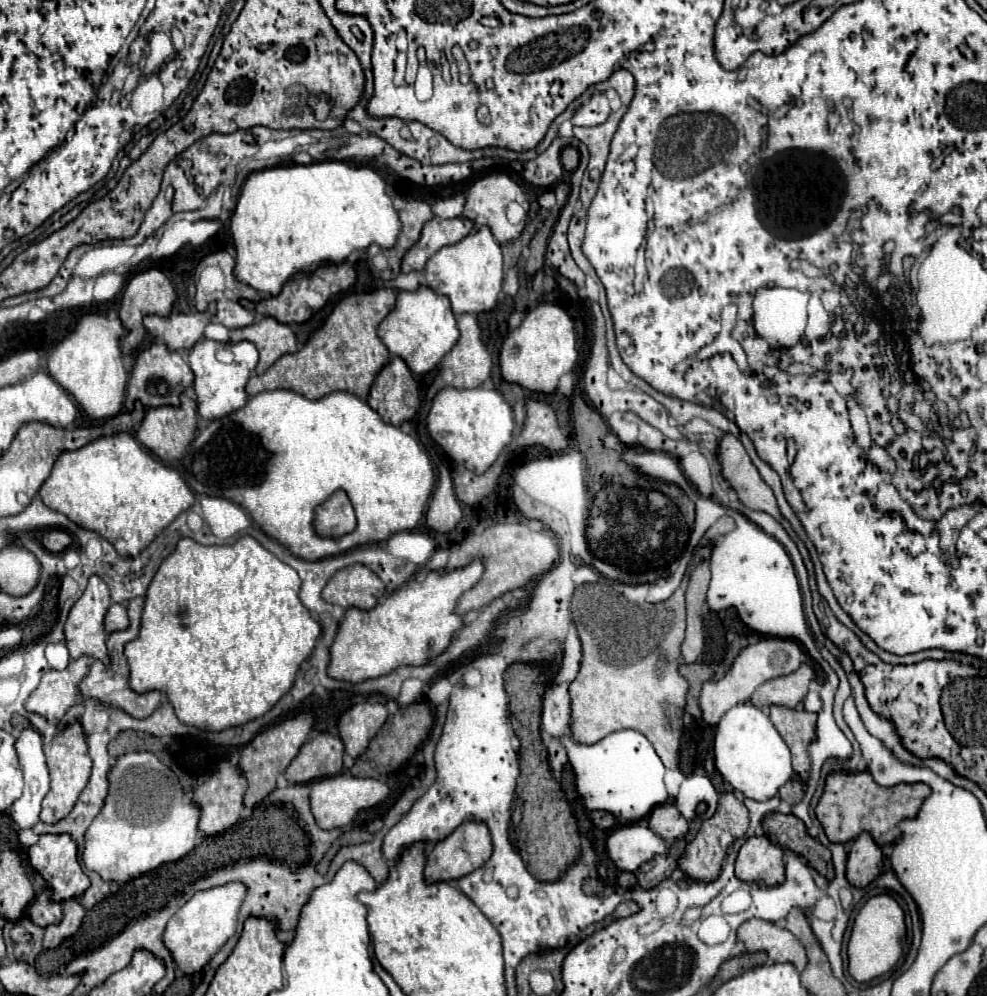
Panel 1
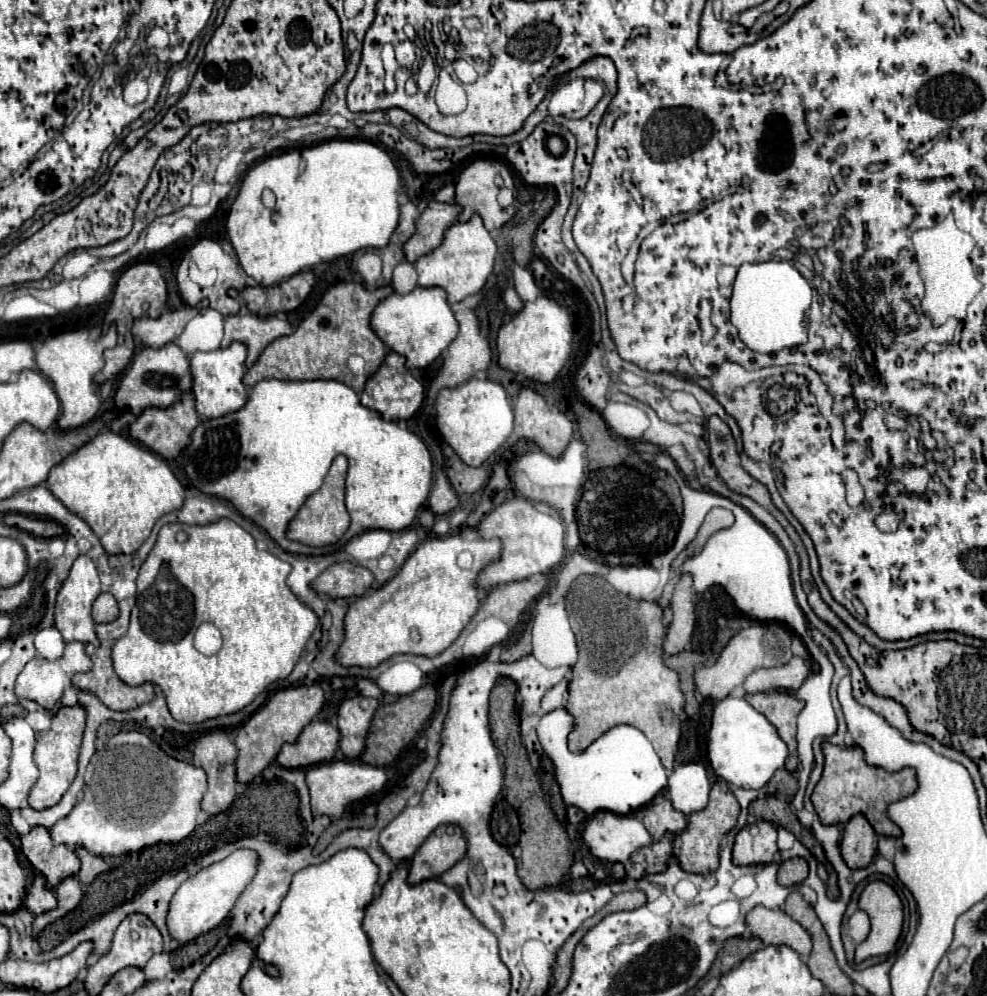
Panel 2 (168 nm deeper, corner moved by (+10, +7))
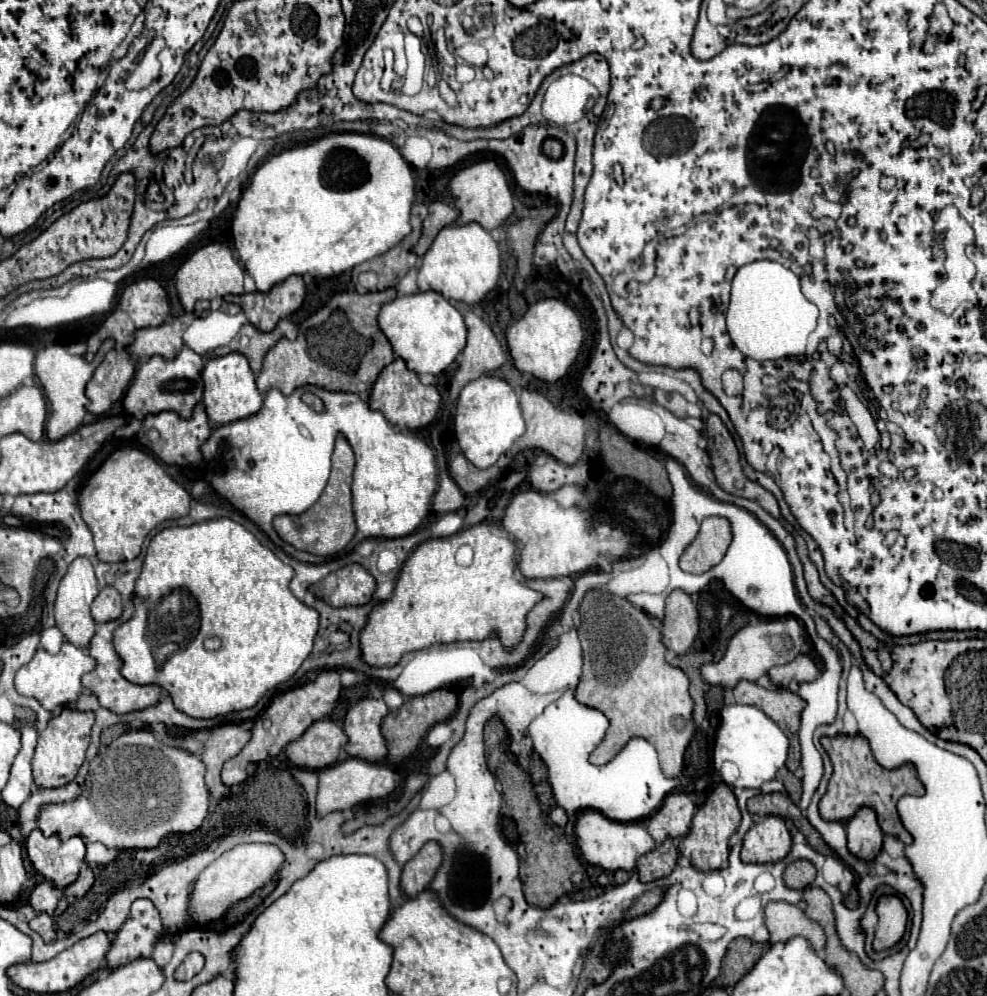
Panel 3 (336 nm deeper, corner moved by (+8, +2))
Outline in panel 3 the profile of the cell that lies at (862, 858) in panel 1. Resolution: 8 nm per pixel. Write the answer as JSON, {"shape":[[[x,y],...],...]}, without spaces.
{"shape":[[[861,807],[849,821],[847,821],[847,839],[849,851],[863,859],[873,861],[881,851],[883,831],[877,823],[877,813],[871,807]]]}

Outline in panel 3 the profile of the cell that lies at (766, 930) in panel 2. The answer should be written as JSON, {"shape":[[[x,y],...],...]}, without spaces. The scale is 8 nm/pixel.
{"shape":[[[773,901],[765,905],[765,923],[771,933],[771,943],[789,941],[791,937],[805,937],[815,951],[823,951],[825,933],[817,921],[811,921],[805,911],[793,903]]]}

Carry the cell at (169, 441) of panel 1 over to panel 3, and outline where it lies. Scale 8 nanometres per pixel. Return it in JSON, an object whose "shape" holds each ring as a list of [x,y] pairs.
{"shape":[[[197,403],[195,411],[193,411],[193,417],[191,419],[183,419],[179,417],[177,413],[171,413],[171,411],[163,411],[163,413],[157,413],[157,415],[147,415],[145,421],[143,421],[143,427],[153,427],[159,431],[159,441],[155,441],[153,445],[149,445],[149,449],[165,463],[169,465],[199,465],[203,455],[201,455],[201,445],[209,439],[211,435],[211,427],[209,427],[209,419],[207,419],[207,413],[205,413],[205,405],[203,403]]]}

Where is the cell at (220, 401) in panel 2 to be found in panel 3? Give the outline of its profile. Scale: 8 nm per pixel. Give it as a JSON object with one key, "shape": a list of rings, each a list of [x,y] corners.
{"shape":[[[229,353],[225,357],[211,359],[201,373],[205,381],[203,401],[207,407],[207,415],[213,423],[227,425],[237,419],[247,419],[255,415],[263,407],[263,395],[255,387],[255,375],[249,367],[249,361],[241,353]]]}

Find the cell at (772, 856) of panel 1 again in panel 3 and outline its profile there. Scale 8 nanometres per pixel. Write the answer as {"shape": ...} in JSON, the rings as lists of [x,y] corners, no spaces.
{"shape":[[[769,815],[755,823],[745,839],[741,859],[745,863],[775,863],[791,851],[791,835],[781,817]]]}

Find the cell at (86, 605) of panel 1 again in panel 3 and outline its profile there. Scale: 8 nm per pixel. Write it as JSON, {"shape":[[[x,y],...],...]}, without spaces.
{"shape":[[[77,557],[65,577],[61,579],[59,583],[59,591],[57,591],[57,601],[55,601],[55,621],[57,621],[57,627],[61,629],[61,633],[65,635],[65,639],[69,643],[73,643],[75,647],[87,647],[93,633],[95,633],[95,621],[91,617],[91,601],[97,597],[99,589],[97,589],[97,579],[95,579],[95,573],[93,573],[93,565],[87,557]]]}

